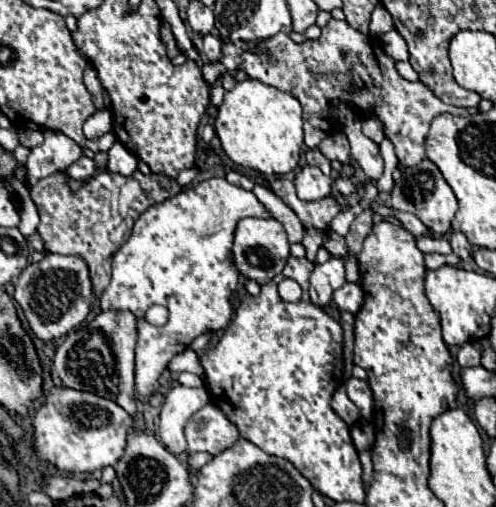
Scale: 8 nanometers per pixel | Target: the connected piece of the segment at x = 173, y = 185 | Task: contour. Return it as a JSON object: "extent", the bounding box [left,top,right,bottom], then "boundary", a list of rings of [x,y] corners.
{"extent":[31,171,183,297],"boundary":[[[109,171],[91,177],[79,191],[71,191],[67,185],[67,179],[63,179],[63,175],[59,175],[59,173],[53,173],[53,175],[41,179],[31,189],[31,197],[39,209],[39,215],[41,215],[41,223],[37,227],[37,233],[41,235],[45,251],[81,257],[89,267],[93,293],[97,297],[105,291],[107,283],[111,281],[111,255],[115,253],[115,247],[119,247],[119,243],[123,243],[123,239],[127,239],[127,235],[131,233],[135,219],[147,207],[159,203],[159,201],[165,201],[171,195],[175,197],[177,193],[183,191],[183,187],[175,179],[161,175],[161,173],[143,175],[141,171],[135,171],[131,175],[131,179],[139,181],[143,193],[135,201],[131,201],[129,213],[125,217],[121,217],[121,213],[119,213],[117,185],[125,183],[127,179],[119,177],[119,175],[111,175]]]}

